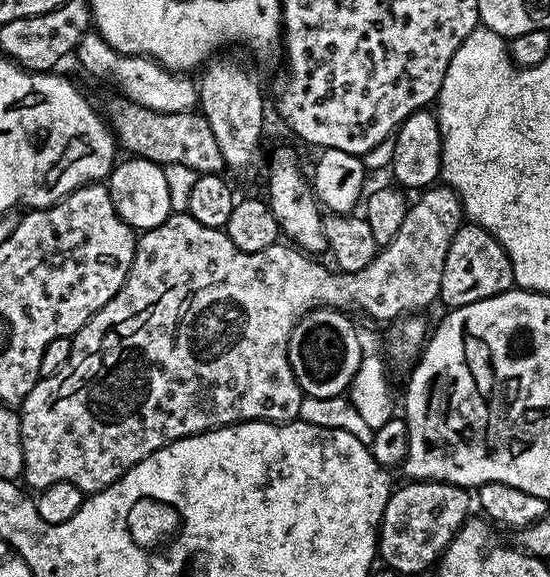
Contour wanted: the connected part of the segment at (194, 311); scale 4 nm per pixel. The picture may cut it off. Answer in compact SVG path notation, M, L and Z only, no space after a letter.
M445 185L427 187L417 196L418 203L411 202L406 208L406 216L400 224L400 230L392 241L379 250L378 255L364 269L353 273L337 273L329 271L324 264L318 263L317 258L293 246L275 245L264 249L260 253L244 253L232 245L225 230L200 225L189 213L171 213L164 221L164 225L156 225L156 229L141 232L137 236L138 244L132 257L132 265L128 269L128 277L124 285L80 328L73 336L70 344L70 356L63 370L54 375L39 378L38 383L24 397L20 405L20 433L22 434L22 448L24 449L24 469L21 478L26 479L27 488L34 487L35 492L43 491L48 485L56 485L58 481L68 481L76 485L84 493L102 491L112 485L127 467L133 467L141 459L147 459L156 449L168 445L177 439L189 435L199 435L217 427L232 427L236 423L247 423L253 419L265 419L267 423L288 423L299 418L303 393L296 377L292 373L292 365L288 361L288 341L292 329L310 311L317 307L332 307L335 309L351 309L359 307L366 315L374 319L390 319L397 321L411 313L421 312L421 307L429 305L433 299L440 296L440 277L444 277L444 257L448 257L448 245L452 245L452 237L458 232L464 222L462 203L456 192Z

